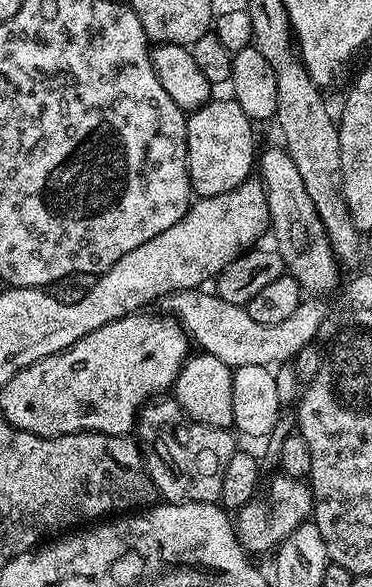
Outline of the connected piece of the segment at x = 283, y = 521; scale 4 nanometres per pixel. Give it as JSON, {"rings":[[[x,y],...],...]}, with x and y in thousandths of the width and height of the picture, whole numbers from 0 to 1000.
{"rings":[[[737,807],[723,813],[726,826],[712,826],[680,852],[634,872],[634,905],[640,920],[664,942],[734,942],[774,910],[785,910],[812,893],[836,884],[844,869],[844,842],[820,816]]]}

